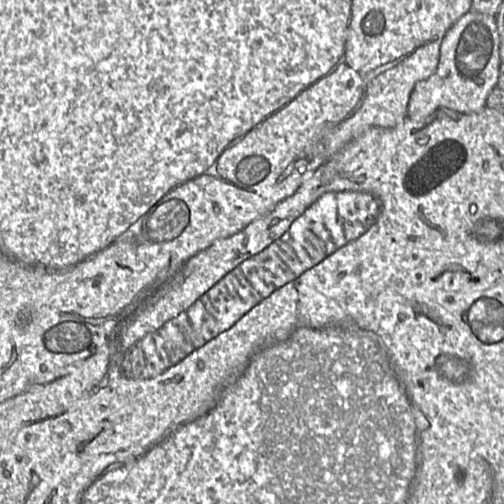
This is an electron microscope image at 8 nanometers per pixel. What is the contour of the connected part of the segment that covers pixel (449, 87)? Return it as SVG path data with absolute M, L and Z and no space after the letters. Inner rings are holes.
M470 10L464 14L445 34L441 46L436 71L427 79L416 83L408 102L407 117L421 120L440 108L460 113L479 112L486 107L491 91L497 86L501 64L500 37L495 16Z

